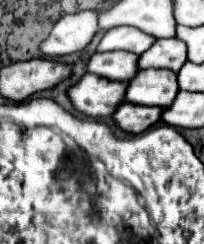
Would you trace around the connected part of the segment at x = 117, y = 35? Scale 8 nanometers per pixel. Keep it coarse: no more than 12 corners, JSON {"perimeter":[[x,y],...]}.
{"perimeter":[[133,26],[103,34],[97,52],[127,50],[141,54],[155,38]]}

